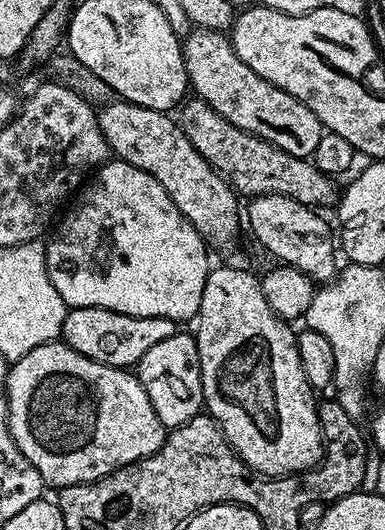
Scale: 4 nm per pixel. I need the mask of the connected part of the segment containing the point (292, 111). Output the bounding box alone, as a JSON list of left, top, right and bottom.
[182,28,322,158]

